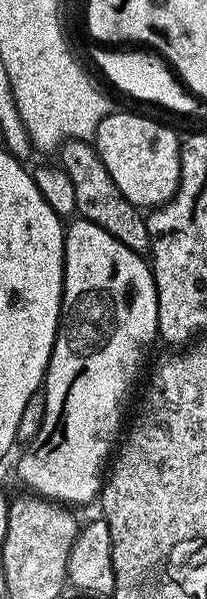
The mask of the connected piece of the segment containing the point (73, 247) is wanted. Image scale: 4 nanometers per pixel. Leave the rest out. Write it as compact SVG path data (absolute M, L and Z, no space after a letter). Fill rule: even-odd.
M73 218L70 224L68 221L61 318L57 322L57 337L43 385L45 413L39 434L24 445L25 453L17 460L17 476L29 487L26 489L30 493L66 506L89 504L92 500L94 503L100 497L107 461L123 432L121 407L141 372L144 348L158 339L158 318L157 287L150 261L142 253L132 252L123 242L111 238L107 230L99 230L95 222L80 218Z

